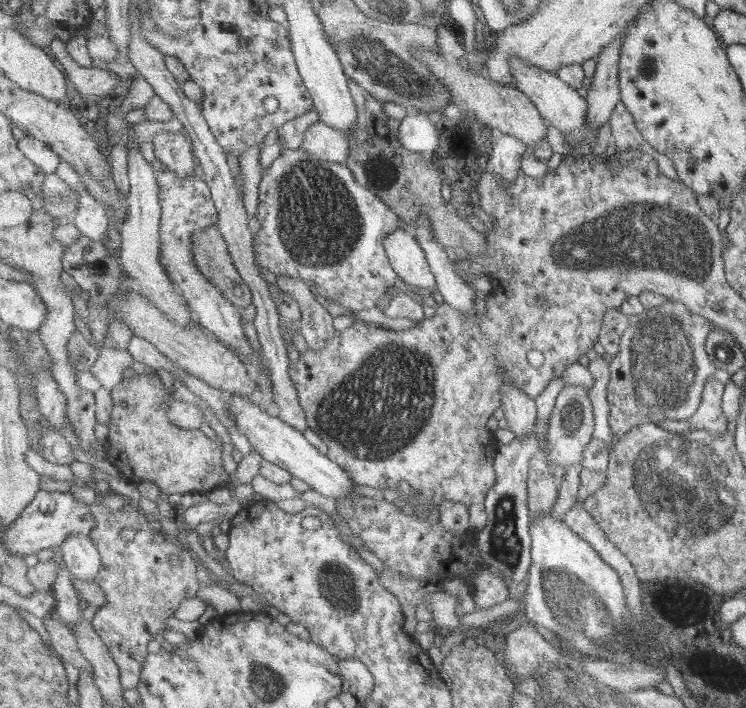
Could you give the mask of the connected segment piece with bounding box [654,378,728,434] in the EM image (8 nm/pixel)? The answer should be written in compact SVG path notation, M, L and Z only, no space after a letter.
M711 378L703 388L703 398L699 401L699 409L694 418L689 421L675 421L670 418L654 423L659 428L674 434L707 430L708 433L723 434L726 431L726 415L722 412L722 393L725 385L719 380Z

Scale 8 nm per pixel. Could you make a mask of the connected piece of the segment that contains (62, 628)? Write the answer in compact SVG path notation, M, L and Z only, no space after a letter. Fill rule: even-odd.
M55 613L52 616L45 617L45 628L50 636L50 645L53 650L61 656L62 659L68 661L79 671L91 672L94 674L91 661L83 655L79 645L77 645L77 637L73 634L71 628L67 628L65 621L60 619Z

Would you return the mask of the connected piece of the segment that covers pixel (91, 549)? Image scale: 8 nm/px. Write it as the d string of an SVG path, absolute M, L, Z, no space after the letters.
M71 534L59 548L62 560L74 578L95 581L102 568L100 550L87 534Z

